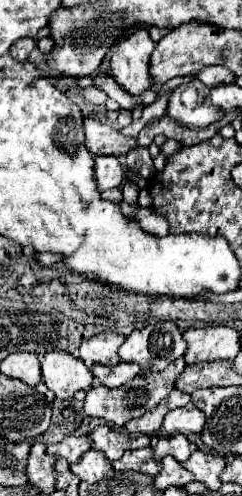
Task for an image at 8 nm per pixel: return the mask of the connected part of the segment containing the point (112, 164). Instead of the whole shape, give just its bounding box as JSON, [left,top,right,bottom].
[95,155,125,191]

